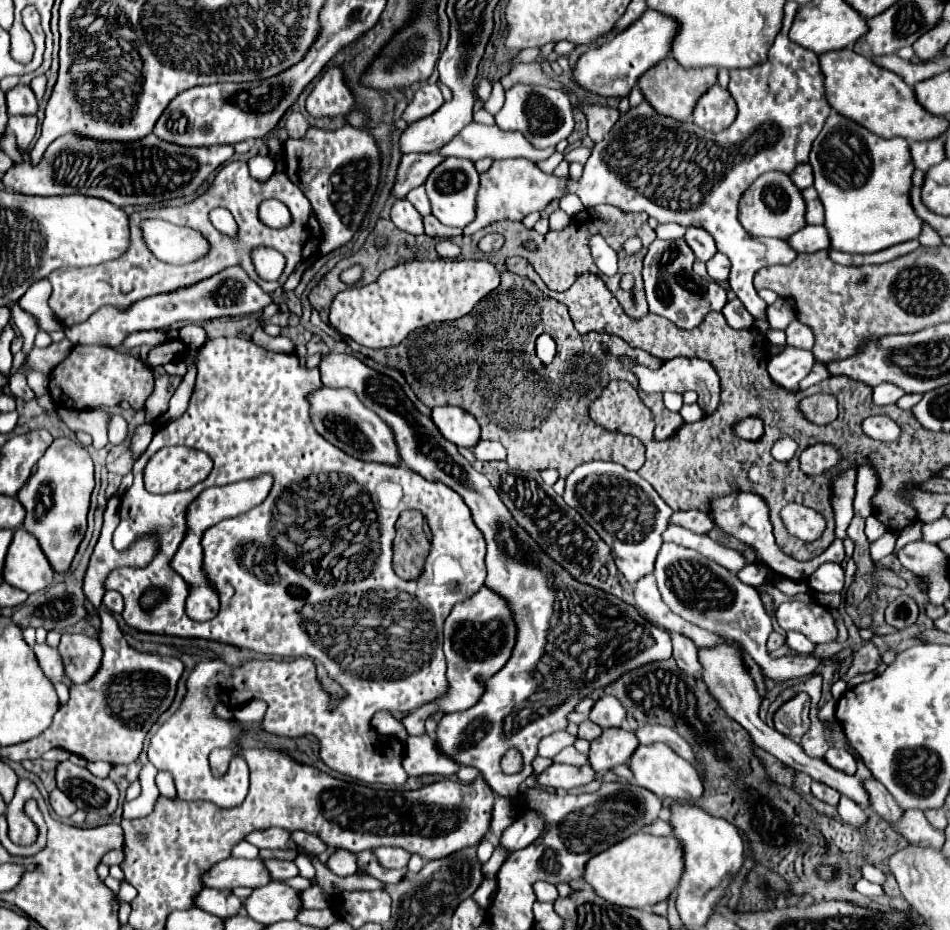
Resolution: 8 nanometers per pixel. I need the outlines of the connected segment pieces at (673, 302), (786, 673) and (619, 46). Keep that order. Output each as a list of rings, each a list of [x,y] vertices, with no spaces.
[[[655,239],[649,245],[649,251],[643,261],[643,281],[645,281],[645,295],[649,303],[649,311],[661,317],[667,317],[675,325],[683,329],[691,329],[709,311],[721,311],[727,303],[725,289],[719,283],[709,283],[701,277],[697,277],[691,269],[695,261],[693,251],[685,243],[685,239],[675,241],[661,241]]]
[[[663,543],[655,561],[655,575],[657,575],[659,593],[673,613],[677,613],[689,623],[695,623],[703,629],[709,629],[717,635],[723,635],[727,639],[745,645],[745,651],[761,667],[767,679],[775,683],[783,683],[783,681],[807,677],[817,669],[819,661],[813,655],[807,657],[793,655],[793,657],[773,659],[767,653],[765,638],[768,638],[773,631],[771,617],[765,613],[761,599],[757,599],[757,589],[739,581],[739,577],[729,569],[717,565],[715,561],[703,557],[693,549],[679,547],[673,543]]]
[[[647,9],[633,25],[615,35],[611,41],[605,41],[601,47],[583,53],[573,71],[573,79],[591,93],[603,97],[627,97],[637,79],[671,53],[671,43],[677,35],[677,29],[679,23],[673,17]]]

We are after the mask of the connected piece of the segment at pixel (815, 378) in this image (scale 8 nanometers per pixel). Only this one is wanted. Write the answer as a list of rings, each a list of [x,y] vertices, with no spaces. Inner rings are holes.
[[[815,363],[813,369],[811,369],[811,373],[799,383],[799,389],[807,389],[807,387],[811,387],[811,385],[817,385],[817,383],[825,381],[827,377],[829,377],[829,371],[825,371],[825,365]]]

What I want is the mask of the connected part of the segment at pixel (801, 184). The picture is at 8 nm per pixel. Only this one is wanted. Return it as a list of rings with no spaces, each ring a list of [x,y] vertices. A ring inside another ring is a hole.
[[[799,165],[793,173],[791,173],[791,181],[799,187],[799,189],[807,189],[813,185],[813,173],[811,173],[811,165]]]

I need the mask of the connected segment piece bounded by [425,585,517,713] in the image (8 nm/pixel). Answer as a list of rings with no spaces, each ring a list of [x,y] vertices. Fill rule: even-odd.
[[[481,587],[477,593],[457,603],[445,619],[445,659],[447,659],[447,693],[425,705],[427,713],[455,713],[473,707],[483,691],[485,679],[493,677],[505,667],[511,657],[517,639],[517,623],[509,603],[489,587]]]

